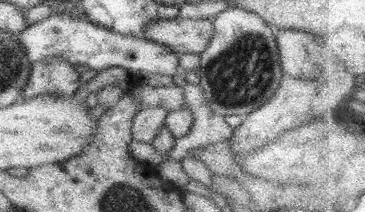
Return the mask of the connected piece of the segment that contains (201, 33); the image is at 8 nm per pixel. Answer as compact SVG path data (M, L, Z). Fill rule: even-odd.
M159 19L146 24L144 39L165 44L173 52L201 54L208 46L214 34L212 19Z

